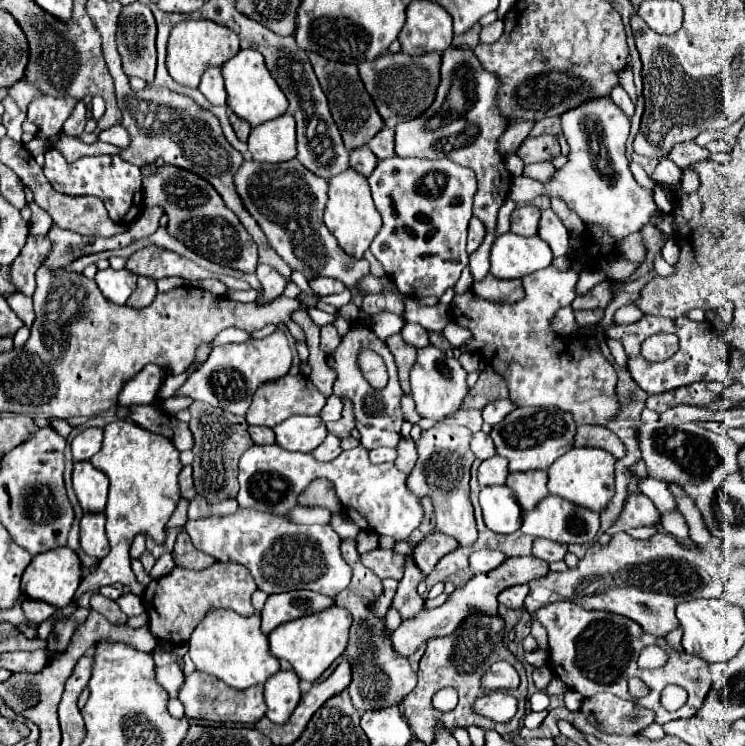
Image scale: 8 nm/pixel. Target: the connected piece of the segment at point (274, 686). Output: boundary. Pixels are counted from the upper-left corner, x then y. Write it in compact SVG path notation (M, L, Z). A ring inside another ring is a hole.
M277 671L265 683L267 717L273 723L285 723L299 703L299 677L295 671Z

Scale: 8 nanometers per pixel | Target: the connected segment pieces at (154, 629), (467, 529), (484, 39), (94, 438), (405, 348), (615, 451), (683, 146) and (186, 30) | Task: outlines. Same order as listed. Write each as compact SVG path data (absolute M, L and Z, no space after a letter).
M215 563L203 571L173 567L171 573L153 579L143 591L143 605L149 615L151 633L171 645L183 645L189 641L195 625L203 619L203 613L211 607L227 607L239 615L253 615L251 595L257 591L247 567L235 563Z
M437 423L435 427L423 431L421 439L417 441L419 459L411 475L407 477L407 489L413 495L431 497L435 507L437 529L441 533L459 539L461 547L471 547L471 541L477 539L473 505L469 501L469 469L471 463L475 461L475 455L469 449L469 441L471 441L471 431L459 425Z
M496 20L492 24L482 27L481 32L480 32L480 42L481 43L486 43L490 44L503 34L504 31L504 23L502 20Z
M85 429L71 441L71 455L73 461L87 461L101 449L103 431L101 429Z
M391 335L387 341L387 347L389 351L393 353L395 357L395 363L397 363L397 369L399 369L399 381L401 381L401 387L405 393L409 393L409 373L411 373L411 363L415 363L415 355L417 355L417 349L407 345L401 335Z
M579 425L575 435L575 447L599 447L609 451L615 459L625 455L625 447L619 437L601 425Z
M685 141L685 143L677 143L671 151L669 151L669 159L673 163L677 163L677 167L685 169L695 161L703 161L709 159L709 151L705 147L699 147L695 141Z
M183 21L173 27L169 43L167 43L167 69L169 75L185 87L197 87L201 75L209 67L221 67L239 51L239 37L223 25L215 25L213 21Z

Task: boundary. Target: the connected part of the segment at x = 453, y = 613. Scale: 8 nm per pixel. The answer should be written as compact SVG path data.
M527 555L527 557L507 557L497 569L489 571L489 573L479 573L475 575L465 587L457 589L451 593L449 601L443 603L441 607L437 609L429 609L429 611L421 611L419 615L415 615L415 619L405 619L397 629L395 633L391 635L391 641L393 641L393 647L399 655L403 657L409 657L413 655L421 643L427 643L429 639L433 637L447 637L451 633L455 633L461 623L473 615L473 613L485 613L485 615L495 615L497 613L497 595L511 587L511 585L521 585L521 583L529 583L531 579L537 579L537 577L543 577L547 575L549 571L549 565L543 563L541 559L535 559L533 555Z

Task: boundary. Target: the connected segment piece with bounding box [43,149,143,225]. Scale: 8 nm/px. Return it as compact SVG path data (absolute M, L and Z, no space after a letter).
M55 149L45 153L45 177L49 183L67 195L95 195L99 197L109 211L109 217L115 223L131 223L143 209L143 193L141 193L141 171L139 167L127 163L119 155L97 155L97 157L81 157L75 163L67 163L63 155Z

